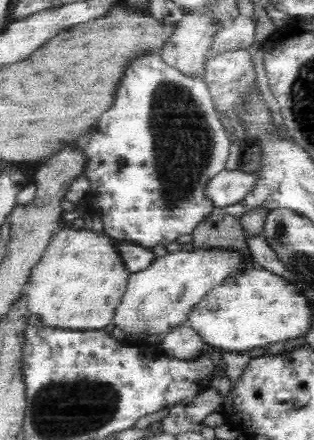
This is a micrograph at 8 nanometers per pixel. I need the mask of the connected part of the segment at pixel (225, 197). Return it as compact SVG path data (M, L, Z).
M223 169L203 184L203 195L209 197L213 206L223 208L244 200L255 182L254 174L241 172L239 169Z

